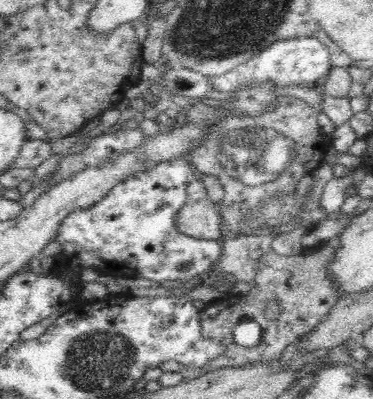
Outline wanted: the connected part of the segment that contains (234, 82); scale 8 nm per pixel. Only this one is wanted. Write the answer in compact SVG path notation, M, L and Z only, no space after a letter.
M299 36L289 39L275 40L260 54L253 56L250 61L240 64L231 72L220 76L209 77L213 90L233 92L242 85L270 81L277 86L286 85L315 85L319 86L331 67L330 49L318 41L316 37Z

